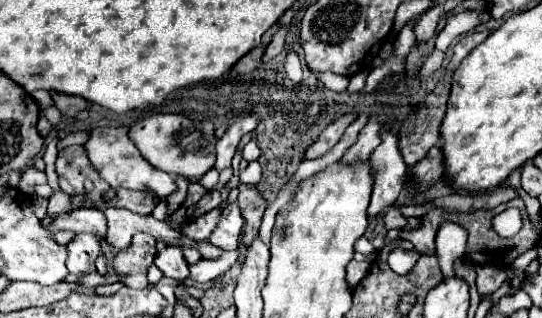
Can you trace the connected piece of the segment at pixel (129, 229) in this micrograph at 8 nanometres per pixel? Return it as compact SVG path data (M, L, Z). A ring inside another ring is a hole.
M105 207L103 209L109 229L107 229L107 243L115 249L127 249L131 243L131 237L137 231L149 233L155 239L163 239L169 245L173 245L175 241L181 239L181 233L173 231L171 227L167 227L165 221L157 221L155 217L141 217L137 213L125 211L125 209L117 209L117 207Z

